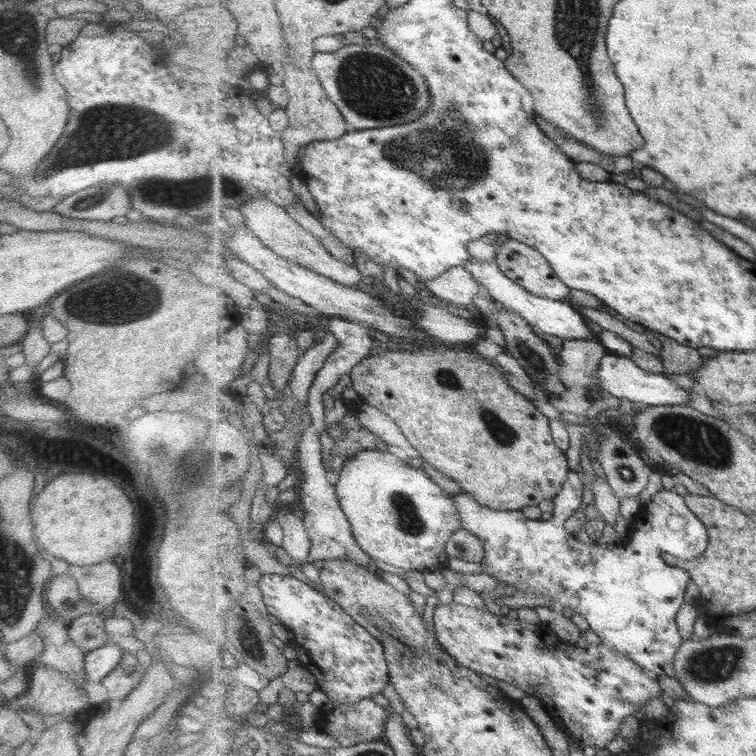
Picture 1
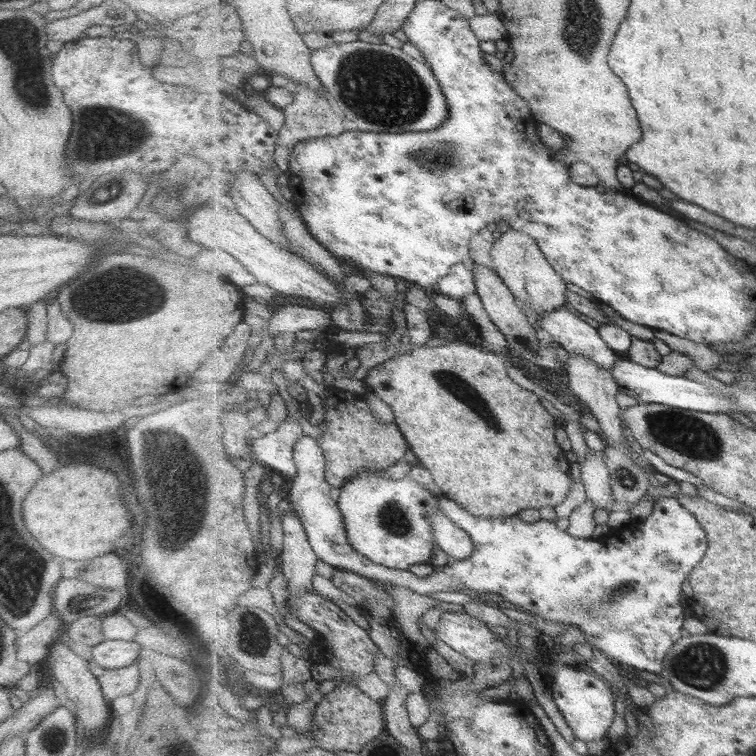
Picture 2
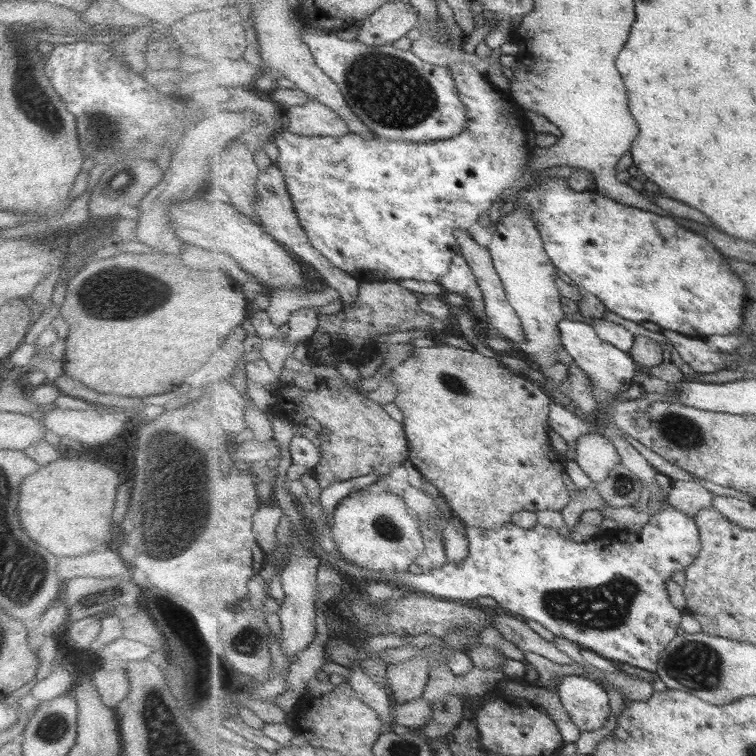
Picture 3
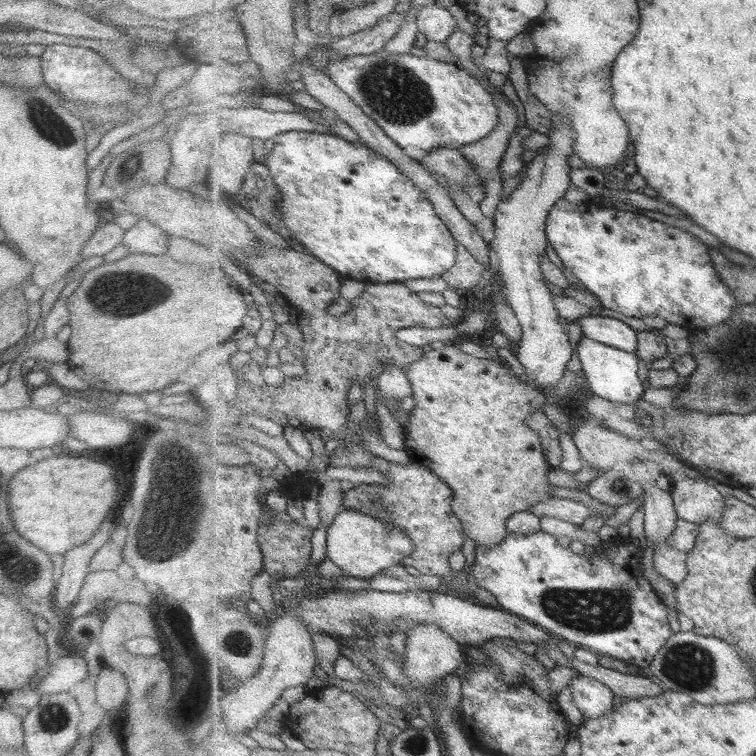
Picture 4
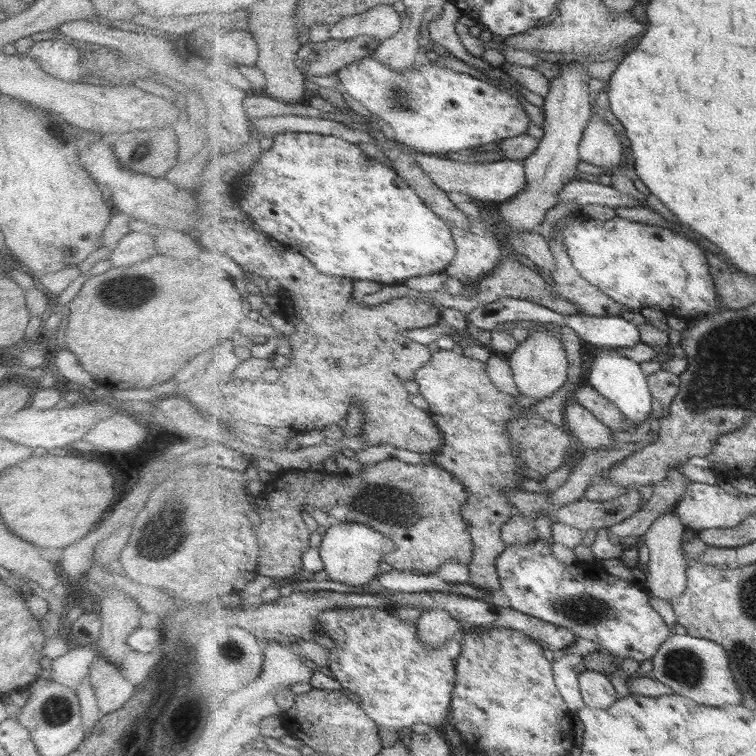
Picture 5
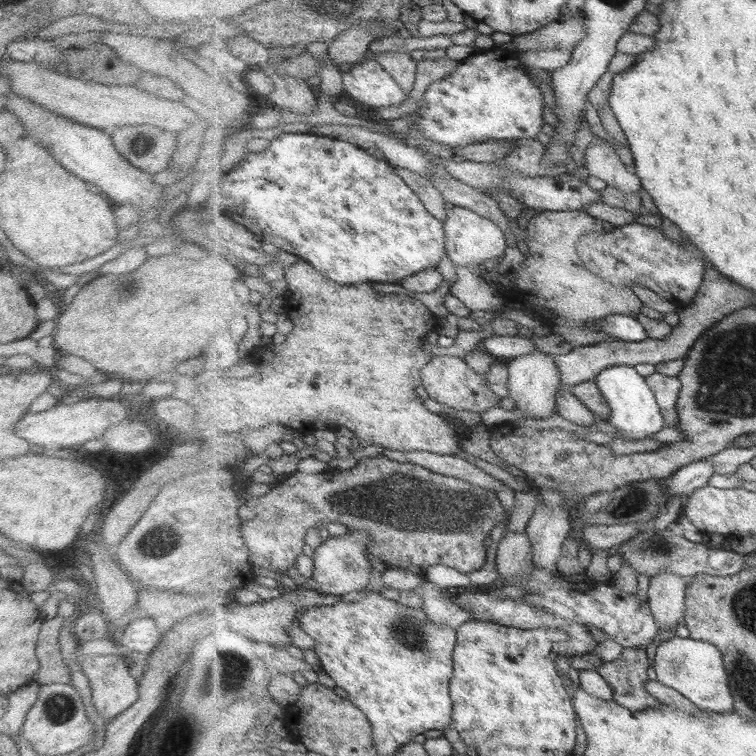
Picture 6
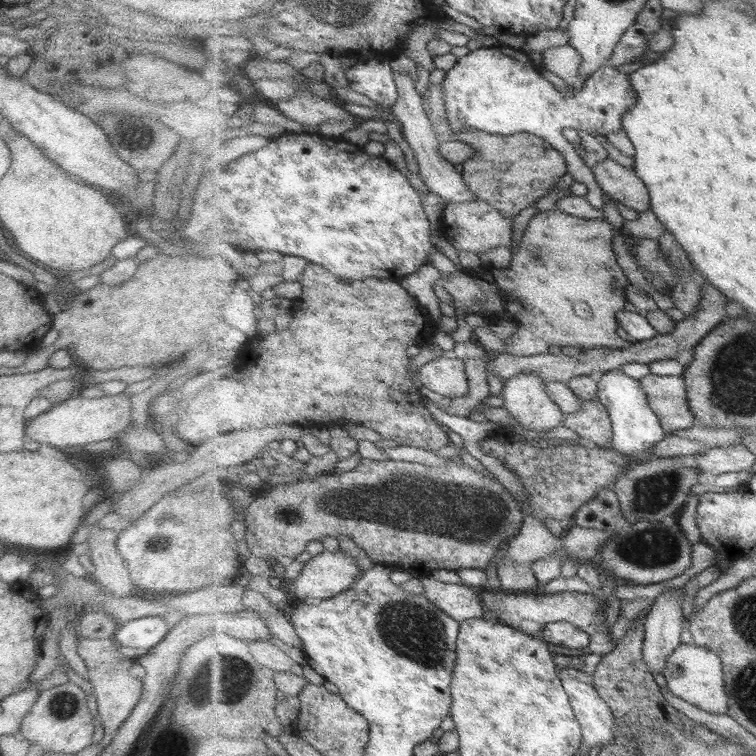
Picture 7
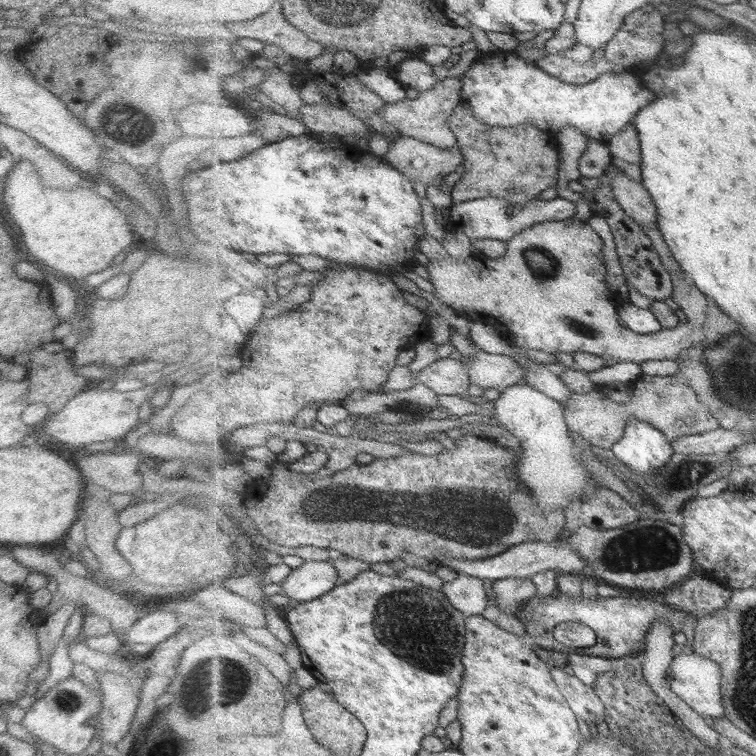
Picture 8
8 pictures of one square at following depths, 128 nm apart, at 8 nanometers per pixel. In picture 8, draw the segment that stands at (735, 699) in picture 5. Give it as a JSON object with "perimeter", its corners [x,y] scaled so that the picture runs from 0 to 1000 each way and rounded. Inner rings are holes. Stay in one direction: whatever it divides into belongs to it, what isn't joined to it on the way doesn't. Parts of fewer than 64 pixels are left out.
{"perimeter":[[[919,862],[896,866],[885,889],[886,906],[917,939],[934,950],[956,950],[960,947],[960,934],[955,919],[955,886],[950,876],[929,869]]]}

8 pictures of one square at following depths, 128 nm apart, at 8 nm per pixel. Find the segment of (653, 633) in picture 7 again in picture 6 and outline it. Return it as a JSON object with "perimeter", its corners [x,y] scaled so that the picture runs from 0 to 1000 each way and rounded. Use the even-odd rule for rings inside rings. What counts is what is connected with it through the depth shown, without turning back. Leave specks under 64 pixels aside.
{"perimeter":[[[877,755],[858,765],[857,790],[874,833],[890,833],[907,808],[907,765]]]}

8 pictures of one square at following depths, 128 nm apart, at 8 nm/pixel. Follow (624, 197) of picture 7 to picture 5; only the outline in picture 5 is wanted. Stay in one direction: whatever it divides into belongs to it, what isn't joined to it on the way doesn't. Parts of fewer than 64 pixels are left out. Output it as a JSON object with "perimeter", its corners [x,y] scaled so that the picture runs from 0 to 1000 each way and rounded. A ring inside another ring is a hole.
{"perimeter":[[[784,148],[767,190],[767,208],[774,217],[800,221],[803,230],[811,233],[824,224],[821,206],[827,201],[816,172],[790,148]]]}

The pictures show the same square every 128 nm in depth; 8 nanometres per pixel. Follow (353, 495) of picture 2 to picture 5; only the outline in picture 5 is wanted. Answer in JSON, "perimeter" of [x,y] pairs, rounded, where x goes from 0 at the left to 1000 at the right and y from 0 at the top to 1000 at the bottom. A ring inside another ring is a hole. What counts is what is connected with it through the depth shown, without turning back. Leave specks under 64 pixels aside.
{"perimeter":[[[443,689],[426,712],[423,731],[430,745],[429,754],[435,759],[437,767],[478,776],[488,767],[500,765],[504,743],[513,733],[525,728],[525,724],[511,706],[492,700],[488,694]]]}

